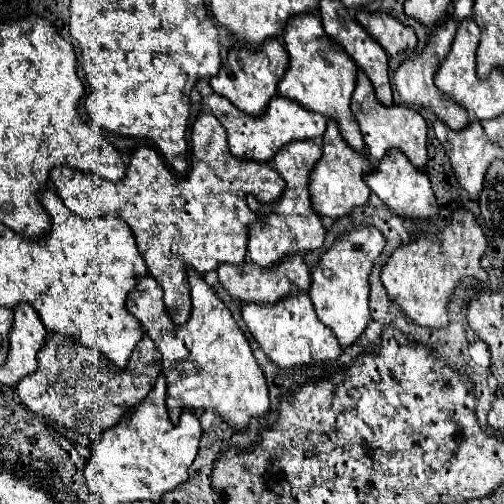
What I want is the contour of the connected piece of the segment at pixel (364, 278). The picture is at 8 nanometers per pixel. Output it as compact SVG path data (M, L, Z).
M354 225L348 233L340 235L338 241L320 257L318 265L310 269L312 285L310 285L310 299L318 313L318 319L334 331L338 343L342 347L352 345L370 321L368 311L368 275L374 267L376 257L380 257L384 249L382 233L372 225Z

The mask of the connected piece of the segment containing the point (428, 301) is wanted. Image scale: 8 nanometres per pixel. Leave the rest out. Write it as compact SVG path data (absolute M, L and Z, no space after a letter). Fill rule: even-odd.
M464 207L454 209L450 215L450 223L444 227L444 241L440 237L432 239L418 233L414 241L410 241L408 245L400 245L382 267L382 283L390 297L416 325L432 329L446 327L446 305L454 287L464 277L474 277L476 281L488 279L486 271L480 267L480 257L486 247L486 237L476 217Z

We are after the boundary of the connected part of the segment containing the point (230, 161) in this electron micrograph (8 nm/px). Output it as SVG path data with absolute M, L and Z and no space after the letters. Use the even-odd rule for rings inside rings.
M200 113L192 127L190 169L182 178L172 175L154 149L138 145L120 183L112 183L96 173L76 171L68 165L54 167L50 181L72 213L80 217L94 217L96 211L116 213L128 223L148 271L164 289L170 319L178 325L190 317L186 263L200 275L216 269L220 263L242 265L246 259L248 225L258 219L258 215L248 209L246 195L254 195L262 203L272 203L286 187L270 163L256 165L256 161L236 161L236 157L228 153L224 127L212 113Z

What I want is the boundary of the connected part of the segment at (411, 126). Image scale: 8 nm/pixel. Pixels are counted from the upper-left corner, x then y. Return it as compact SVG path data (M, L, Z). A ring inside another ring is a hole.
M358 71L358 81L356 81L356 89L352 93L352 113L362 129L364 135L364 143L368 147L368 153L374 159L382 159L384 153L392 147L400 149L416 167L424 167L426 163L426 133L428 133L428 125L424 121L424 117L410 107L402 107L402 105L380 105L380 101L376 99L374 87L370 83L370 79L364 75L364 71Z

